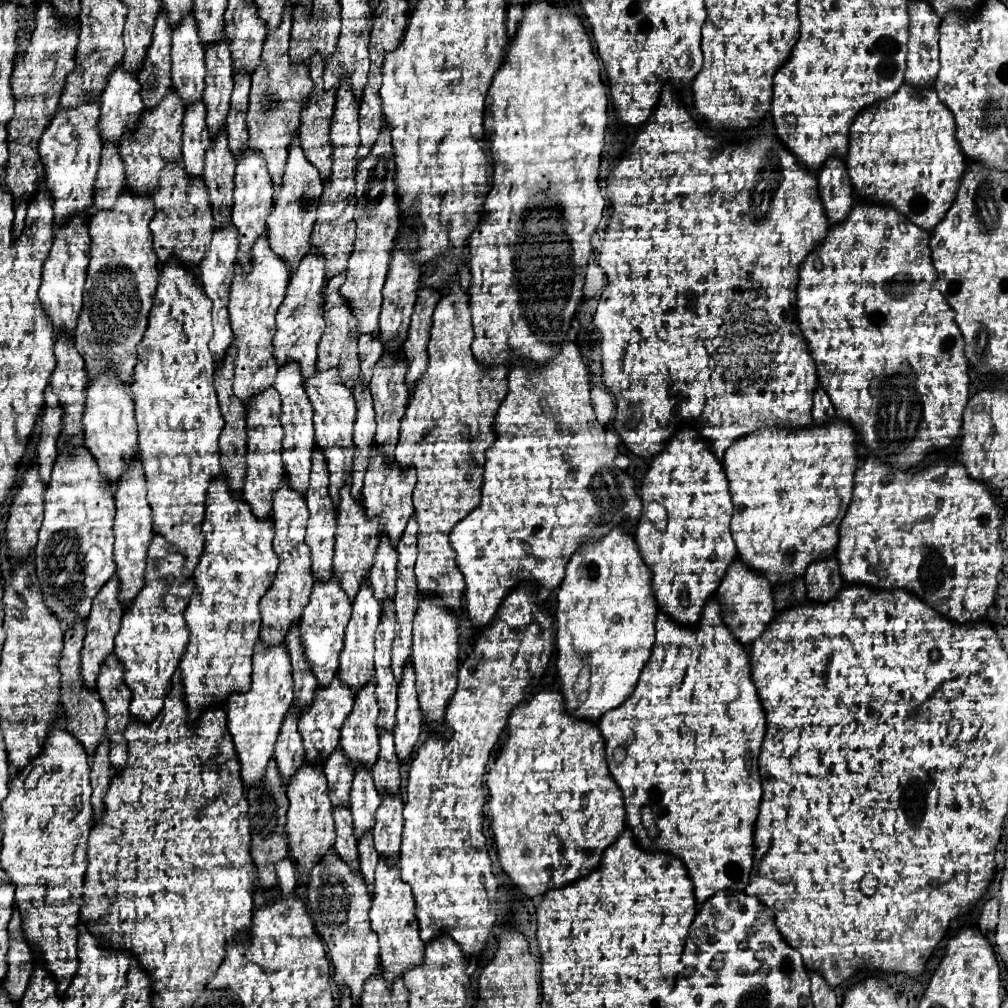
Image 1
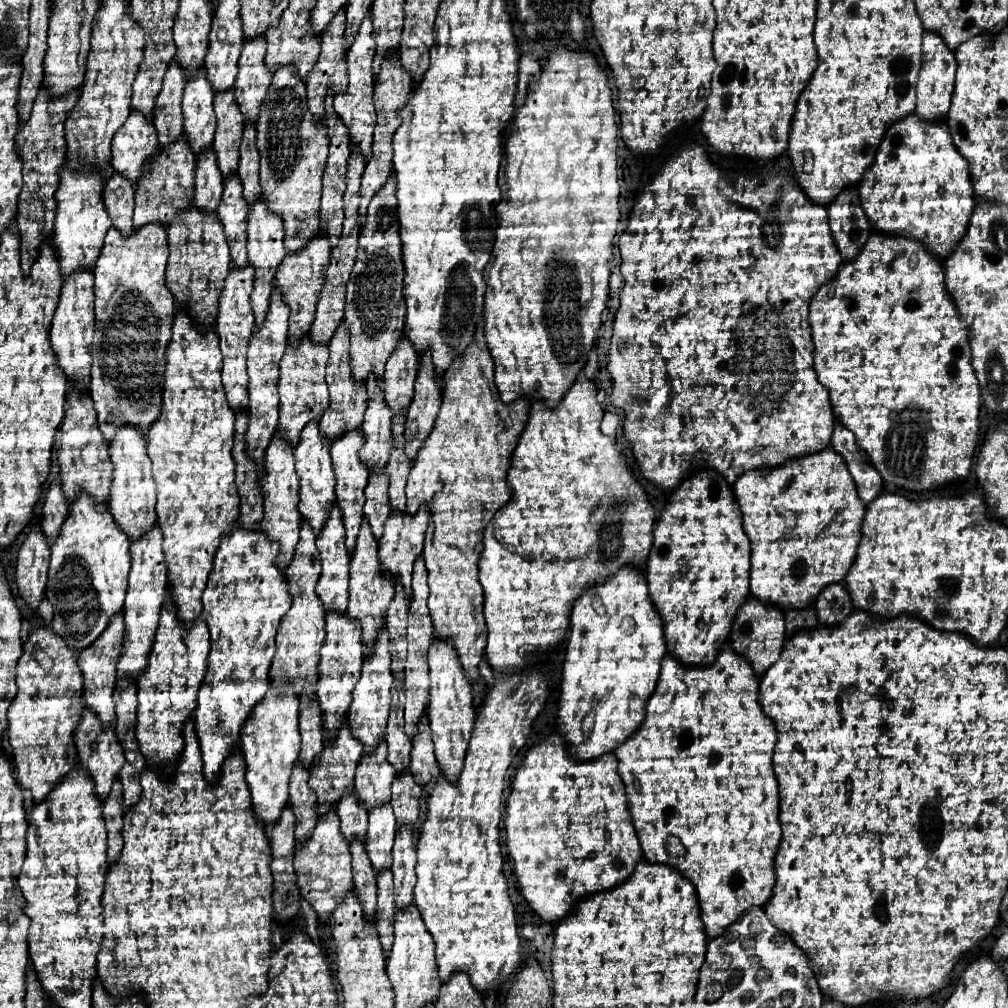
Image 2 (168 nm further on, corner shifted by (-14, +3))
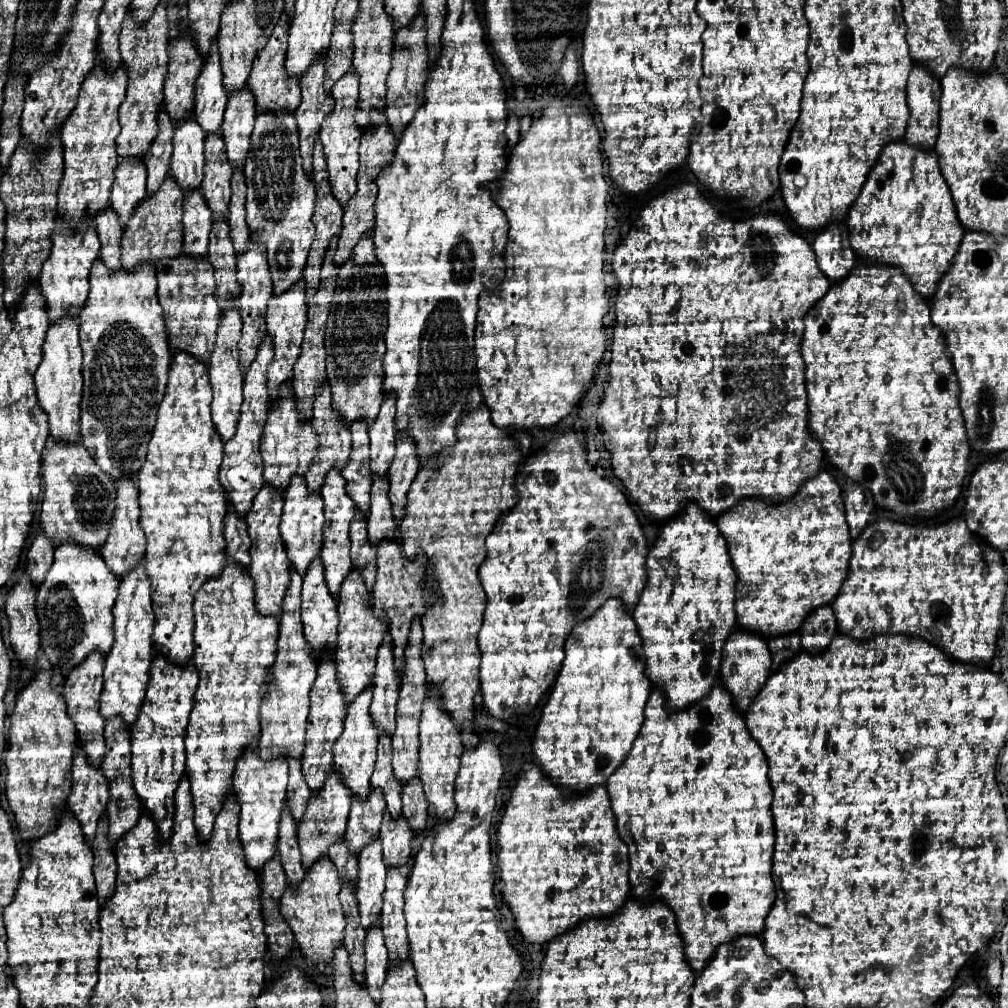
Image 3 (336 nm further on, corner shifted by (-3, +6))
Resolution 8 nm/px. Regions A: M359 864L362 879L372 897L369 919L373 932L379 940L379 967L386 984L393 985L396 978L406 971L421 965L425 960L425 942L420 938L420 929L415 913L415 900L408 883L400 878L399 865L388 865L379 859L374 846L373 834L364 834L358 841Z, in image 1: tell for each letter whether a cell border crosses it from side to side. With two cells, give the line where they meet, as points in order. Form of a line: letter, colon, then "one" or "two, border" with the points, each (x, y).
A: two, border (379, 859), (374, 871), (372, 898)

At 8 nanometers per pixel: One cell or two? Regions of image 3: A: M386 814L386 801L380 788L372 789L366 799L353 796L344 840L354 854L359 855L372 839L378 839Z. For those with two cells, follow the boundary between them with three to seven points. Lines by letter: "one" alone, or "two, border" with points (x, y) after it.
A: one

